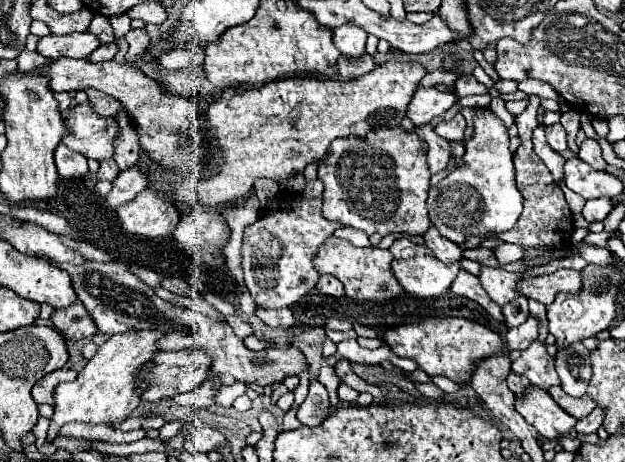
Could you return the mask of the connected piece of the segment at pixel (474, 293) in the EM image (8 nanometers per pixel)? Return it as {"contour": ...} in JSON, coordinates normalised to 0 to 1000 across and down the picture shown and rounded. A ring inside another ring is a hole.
{"contour":[[[738,584],[738,589],[731,593],[731,602],[725,606],[725,615],[722,615],[718,628],[722,628],[725,636],[731,636],[731,641],[744,641],[744,645],[750,645],[750,649],[760,649],[760,654],[770,658],[792,693],[805,693],[802,667],[789,658],[789,649],[779,641],[779,632],[773,628],[773,619],[766,615],[766,602],[763,602],[763,597]]]}

